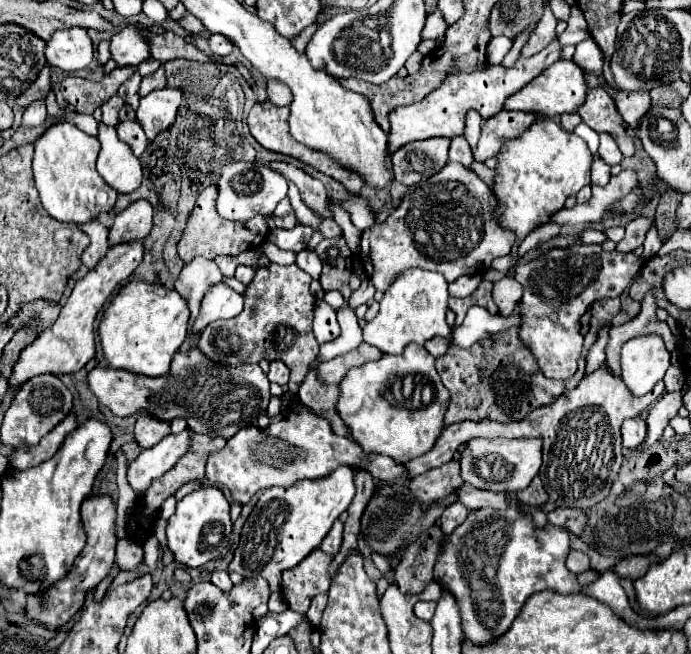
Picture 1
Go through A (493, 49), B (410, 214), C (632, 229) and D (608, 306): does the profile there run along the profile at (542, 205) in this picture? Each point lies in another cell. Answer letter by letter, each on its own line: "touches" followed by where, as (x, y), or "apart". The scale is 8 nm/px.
A: apart
B: touches (496, 222)
C: apart
D: apart

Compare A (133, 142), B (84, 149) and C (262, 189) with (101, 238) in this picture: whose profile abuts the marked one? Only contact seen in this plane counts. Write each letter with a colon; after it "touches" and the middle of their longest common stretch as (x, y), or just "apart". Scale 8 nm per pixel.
A: apart
B: touches (88, 220)
C: apart

